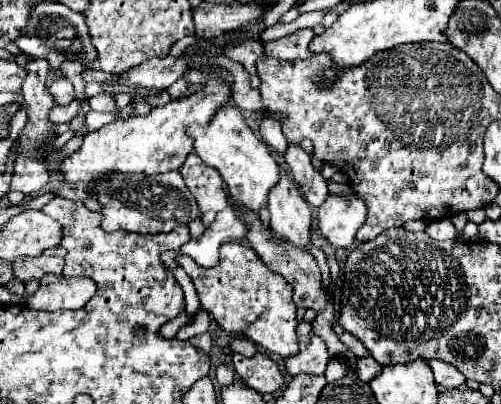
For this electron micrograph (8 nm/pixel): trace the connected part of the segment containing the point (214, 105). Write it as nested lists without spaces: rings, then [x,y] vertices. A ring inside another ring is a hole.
[[[208,78],[206,84],[190,94],[182,96],[178,100],[170,100],[166,106],[152,108],[150,114],[146,116],[134,116],[130,120],[118,120],[112,122],[96,132],[88,132],[84,136],[82,146],[64,162],[60,164],[62,180],[64,182],[74,182],[76,188],[54,188],[56,194],[70,198],[70,200],[86,200],[88,190],[94,180],[104,178],[106,174],[120,170],[120,172],[144,172],[144,174],[160,174],[168,170],[178,170],[188,152],[193,151],[193,139],[186,134],[186,128],[190,124],[202,124],[206,126],[214,114],[228,104],[232,94],[232,88],[220,80],[220,78]]]

